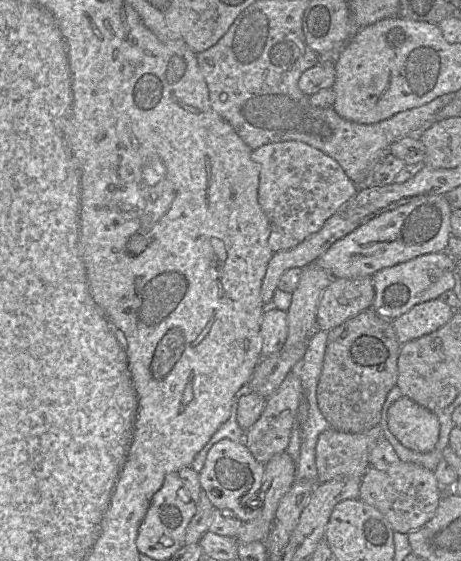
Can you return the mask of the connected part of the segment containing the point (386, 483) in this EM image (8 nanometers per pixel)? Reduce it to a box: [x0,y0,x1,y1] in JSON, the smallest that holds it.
[359,461,441,534]

